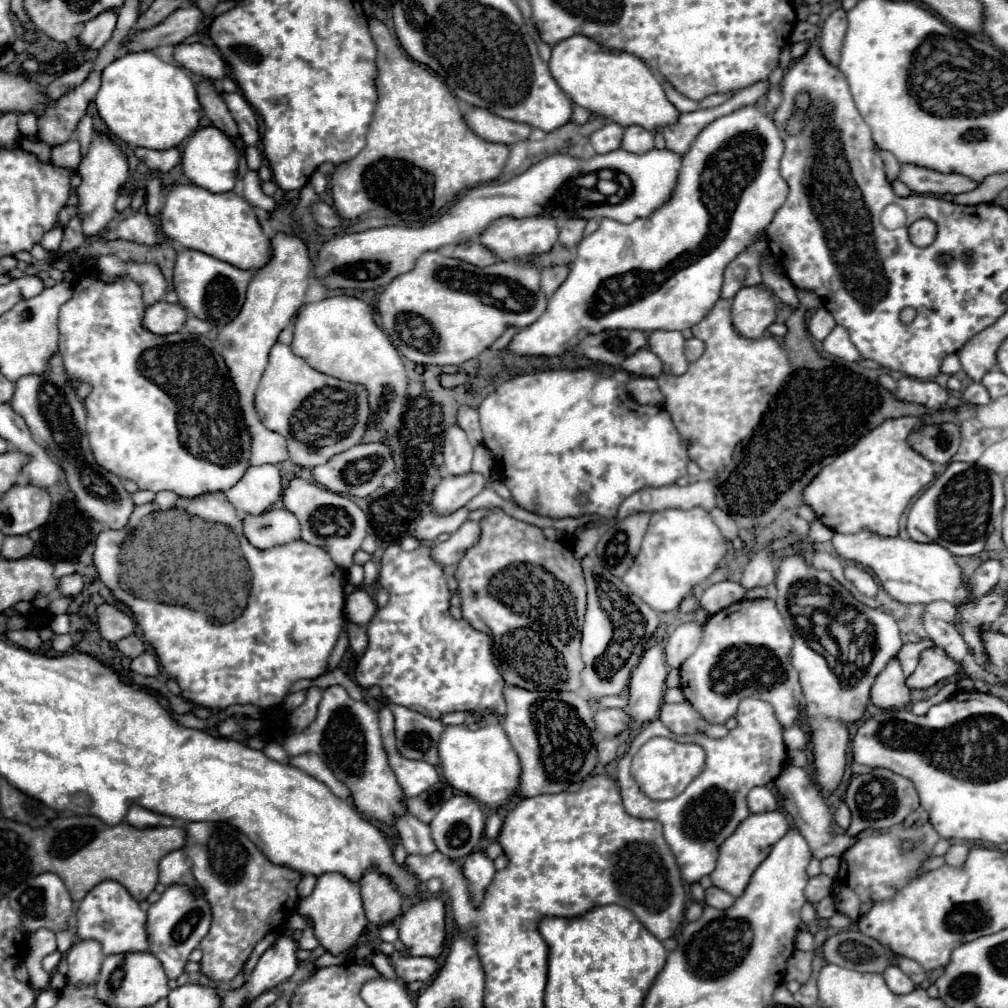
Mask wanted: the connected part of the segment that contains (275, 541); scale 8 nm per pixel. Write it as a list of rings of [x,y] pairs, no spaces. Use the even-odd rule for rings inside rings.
[[[270,508],[260,516],[244,514],[242,524],[244,524],[246,540],[260,550],[280,546],[300,538],[300,524],[296,516],[292,516],[292,512],[284,508],[282,510]]]

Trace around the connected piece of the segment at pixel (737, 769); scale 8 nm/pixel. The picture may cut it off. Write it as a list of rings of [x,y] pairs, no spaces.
[[[744,698],[740,702],[740,708],[744,708],[744,718],[740,718],[740,726],[730,730],[726,738],[718,738],[718,740],[704,734],[688,734],[688,736],[668,734],[662,720],[656,718],[640,730],[640,734],[630,744],[628,752],[618,762],[618,784],[620,784],[624,808],[628,808],[628,776],[630,776],[628,766],[632,762],[632,756],[650,738],[672,736],[678,742],[696,742],[706,750],[704,772],[694,782],[690,782],[690,786],[674,800],[664,800],[664,802],[650,800],[646,798],[644,792],[640,792],[638,784],[632,780],[632,816],[658,820],[664,826],[664,838],[676,856],[676,862],[682,872],[682,880],[688,886],[692,886],[694,882],[700,882],[702,876],[708,876],[712,872],[718,860],[720,844],[728,836],[732,836],[740,820],[750,816],[748,802],[746,802],[748,792],[756,786],[766,786],[774,782],[774,778],[778,776],[786,760],[786,746],[782,742],[782,726],[778,724],[774,716],[772,706],[756,698]]]

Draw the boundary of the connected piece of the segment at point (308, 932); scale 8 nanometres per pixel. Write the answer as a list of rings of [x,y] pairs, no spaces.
[[[304,916],[304,920],[306,920],[310,926],[302,930],[302,936],[300,936],[300,948],[302,948],[302,950],[314,950],[314,948],[318,948],[318,946],[320,946],[320,942],[318,942],[318,940],[316,940],[316,936],[314,936],[312,920],[310,920],[308,916]]]

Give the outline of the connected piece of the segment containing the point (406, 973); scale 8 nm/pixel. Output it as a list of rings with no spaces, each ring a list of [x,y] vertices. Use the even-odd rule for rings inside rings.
[[[392,954],[392,958],[394,958],[394,964],[396,964],[396,974],[400,978],[404,978],[406,982],[414,982],[414,980],[426,982],[438,970],[436,960],[428,958],[428,956],[418,956],[418,958],[408,956],[408,958],[402,958],[400,954]]]

